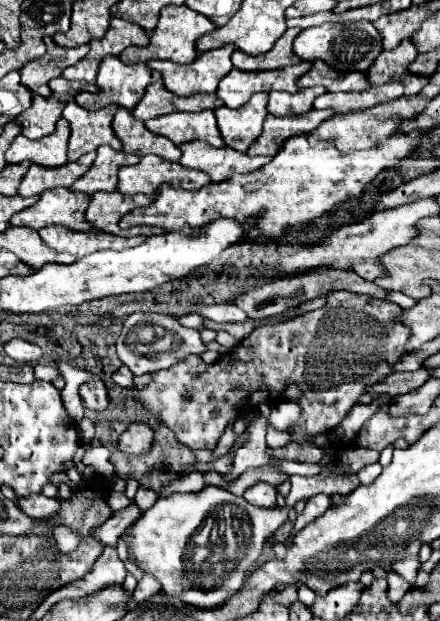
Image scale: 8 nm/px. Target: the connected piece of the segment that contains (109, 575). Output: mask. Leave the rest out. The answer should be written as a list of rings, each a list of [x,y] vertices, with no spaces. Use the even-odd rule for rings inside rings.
[[[105,545],[95,565],[79,581],[73,581],[51,593],[55,593],[55,603],[57,603],[61,599],[79,599],[101,587],[107,587],[109,583],[121,583],[121,559],[115,547]]]

